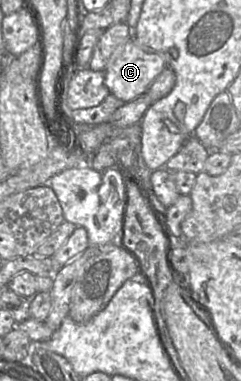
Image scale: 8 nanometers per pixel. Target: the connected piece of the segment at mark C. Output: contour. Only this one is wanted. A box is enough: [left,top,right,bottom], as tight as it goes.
[104,39,169,102]

